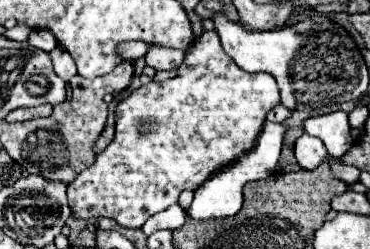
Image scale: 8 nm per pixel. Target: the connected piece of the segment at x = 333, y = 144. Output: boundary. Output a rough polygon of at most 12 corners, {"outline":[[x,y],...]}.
{"outline":[[348,114],[308,118],[304,130],[320,138],[332,158],[354,144]]}

